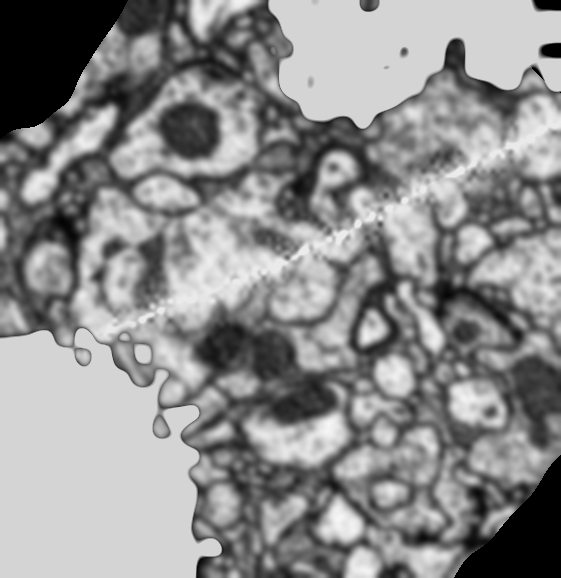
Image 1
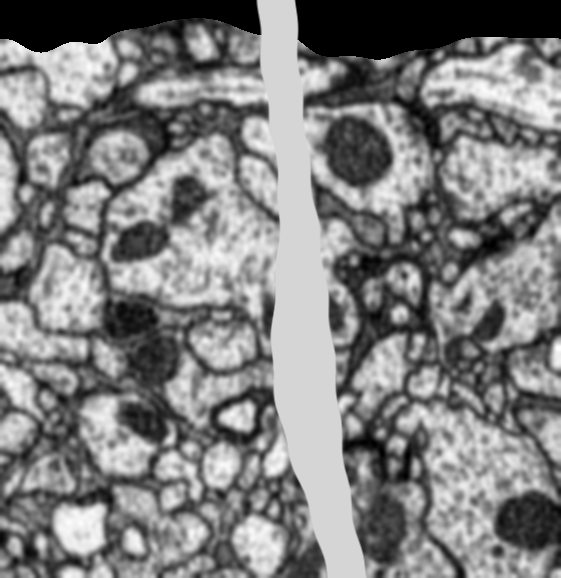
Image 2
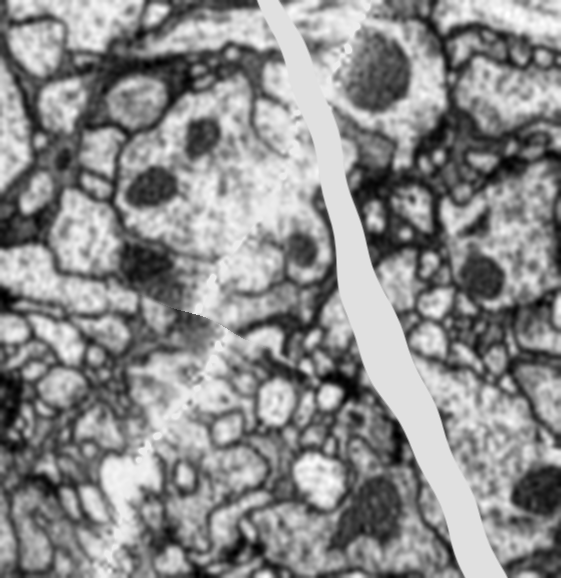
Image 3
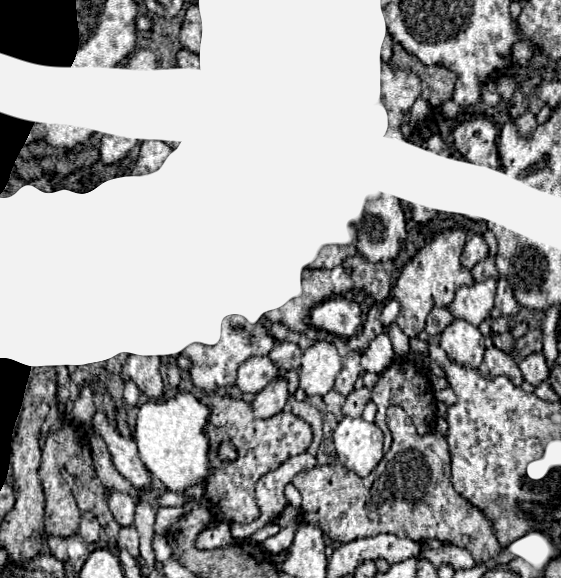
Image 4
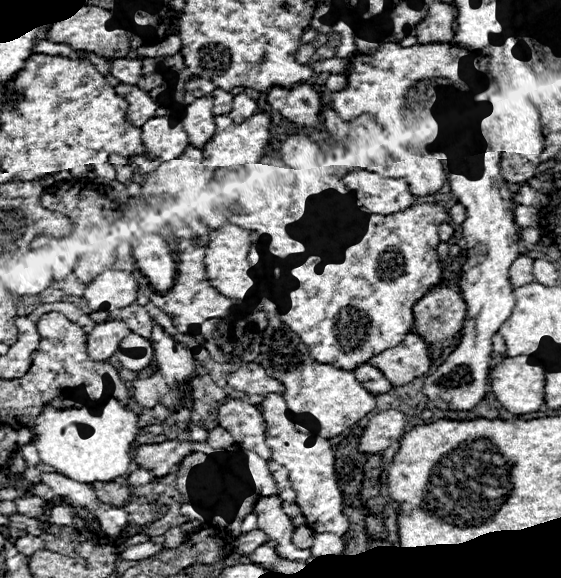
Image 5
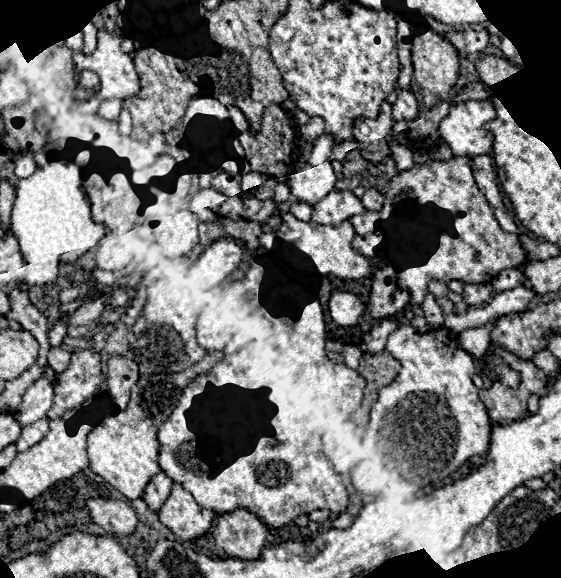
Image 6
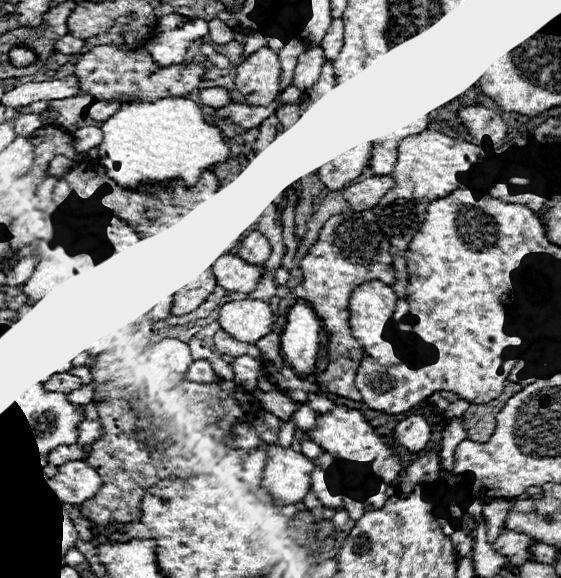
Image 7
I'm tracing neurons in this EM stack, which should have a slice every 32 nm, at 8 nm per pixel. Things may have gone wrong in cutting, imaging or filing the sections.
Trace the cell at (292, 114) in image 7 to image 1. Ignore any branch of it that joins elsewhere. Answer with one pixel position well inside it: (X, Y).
(223, 456)

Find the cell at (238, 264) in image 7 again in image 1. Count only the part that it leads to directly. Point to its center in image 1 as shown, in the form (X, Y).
(385, 433)

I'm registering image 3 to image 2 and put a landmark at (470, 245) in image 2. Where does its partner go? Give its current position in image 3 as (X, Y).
(483, 166)

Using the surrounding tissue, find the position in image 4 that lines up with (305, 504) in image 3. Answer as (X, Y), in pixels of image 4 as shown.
(343, 467)

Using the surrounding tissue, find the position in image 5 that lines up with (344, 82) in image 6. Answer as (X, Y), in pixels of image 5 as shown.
(83, 121)

